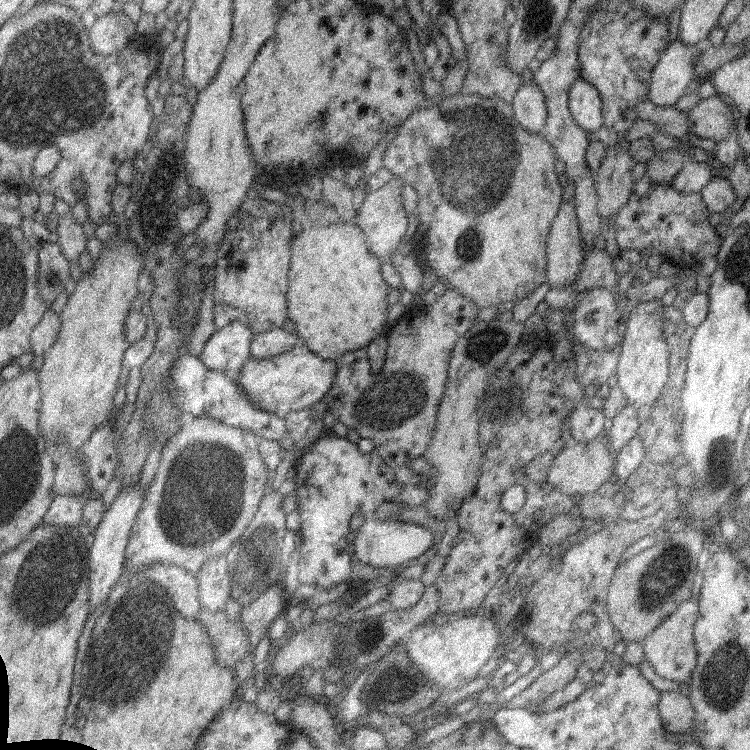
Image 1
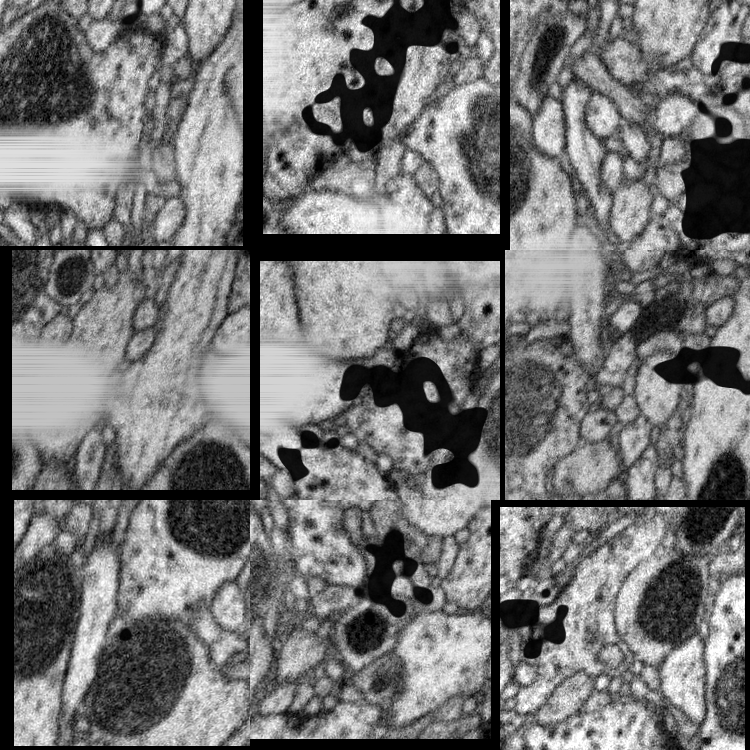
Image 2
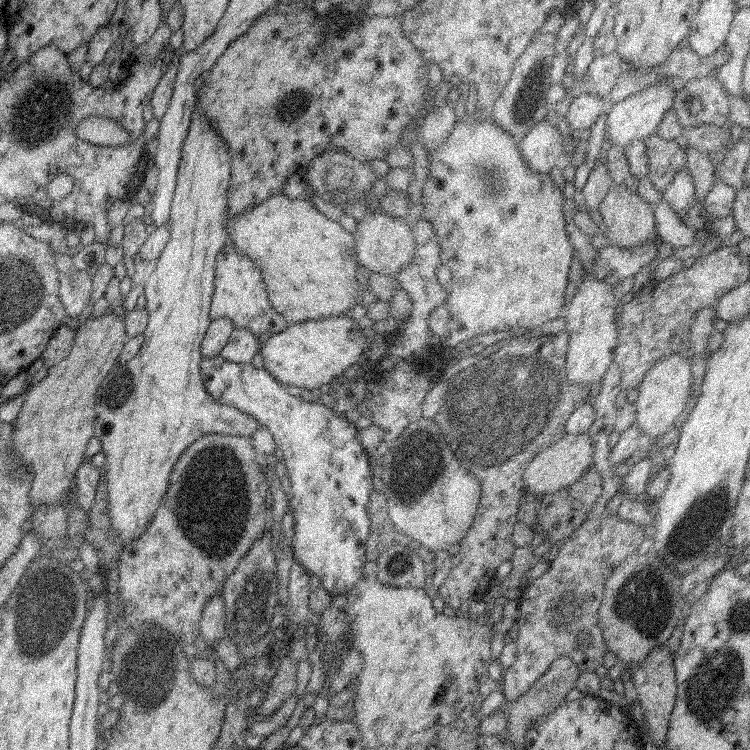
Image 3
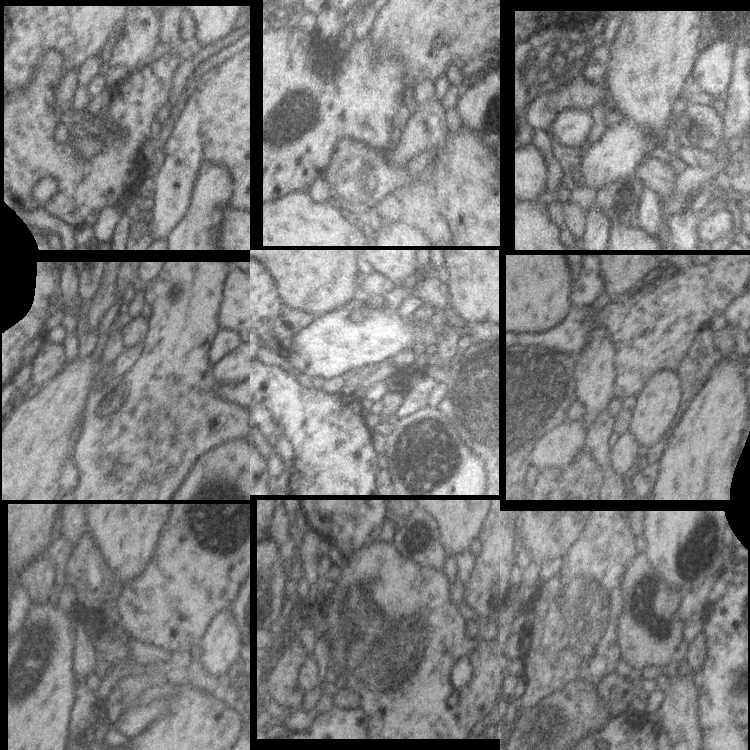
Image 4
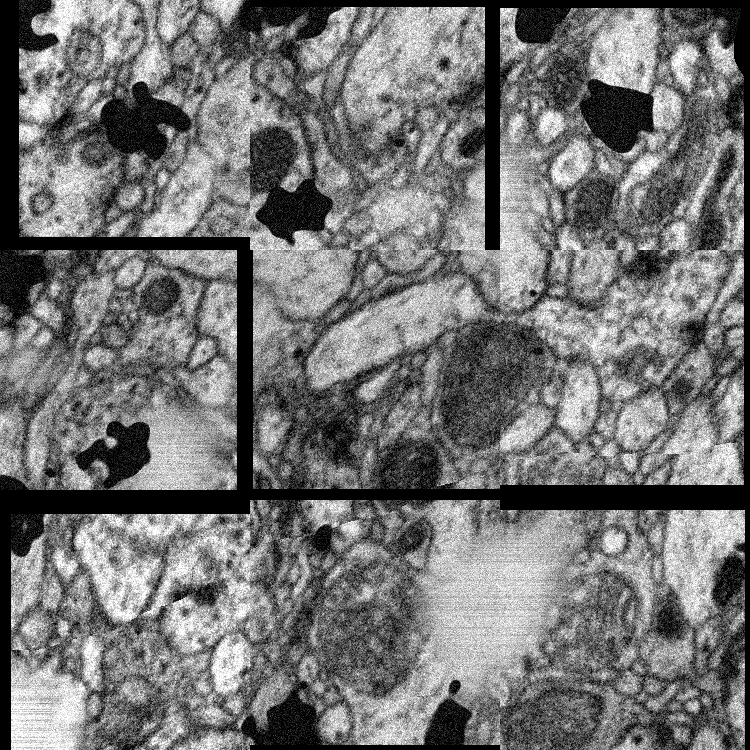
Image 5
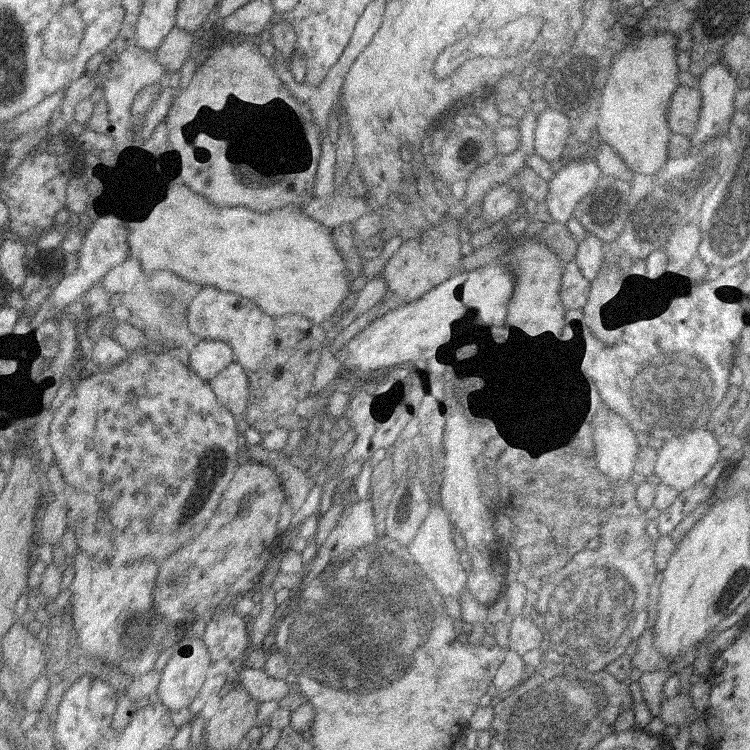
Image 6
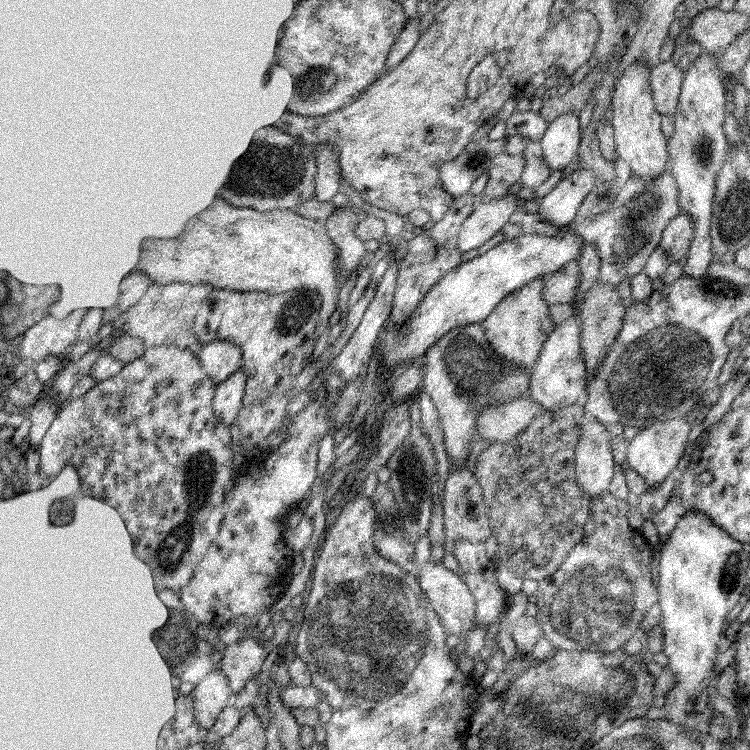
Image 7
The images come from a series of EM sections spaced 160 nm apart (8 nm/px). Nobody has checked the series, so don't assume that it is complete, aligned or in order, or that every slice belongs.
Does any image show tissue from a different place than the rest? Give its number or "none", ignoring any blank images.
none

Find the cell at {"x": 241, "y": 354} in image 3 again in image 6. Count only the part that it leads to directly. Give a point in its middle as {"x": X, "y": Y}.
{"x": 231, "y": 390}

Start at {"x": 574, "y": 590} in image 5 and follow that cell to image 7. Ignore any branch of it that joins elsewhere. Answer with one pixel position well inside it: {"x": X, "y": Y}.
{"x": 592, "y": 606}

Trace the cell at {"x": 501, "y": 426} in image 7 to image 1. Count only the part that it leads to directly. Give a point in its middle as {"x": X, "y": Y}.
{"x": 580, "y": 469}

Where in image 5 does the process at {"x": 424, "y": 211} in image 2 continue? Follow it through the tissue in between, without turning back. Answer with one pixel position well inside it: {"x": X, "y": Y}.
{"x": 406, "y": 250}

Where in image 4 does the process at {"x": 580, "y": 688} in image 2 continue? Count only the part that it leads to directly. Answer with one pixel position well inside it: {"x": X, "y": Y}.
{"x": 544, "y": 735}

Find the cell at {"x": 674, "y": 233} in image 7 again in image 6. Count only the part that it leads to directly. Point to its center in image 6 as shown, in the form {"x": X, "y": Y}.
{"x": 683, "y": 247}

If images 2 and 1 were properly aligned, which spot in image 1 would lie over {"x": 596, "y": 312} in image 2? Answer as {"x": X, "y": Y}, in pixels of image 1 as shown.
{"x": 582, "y": 306}

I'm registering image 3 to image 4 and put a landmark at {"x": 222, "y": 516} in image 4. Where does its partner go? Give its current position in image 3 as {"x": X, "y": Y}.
{"x": 214, "y": 516}

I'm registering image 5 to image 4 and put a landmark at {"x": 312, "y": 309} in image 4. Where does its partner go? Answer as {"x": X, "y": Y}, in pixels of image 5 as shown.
{"x": 315, "y": 319}

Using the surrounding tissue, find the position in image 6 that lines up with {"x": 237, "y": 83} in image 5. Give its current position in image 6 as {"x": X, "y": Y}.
{"x": 228, "y": 67}

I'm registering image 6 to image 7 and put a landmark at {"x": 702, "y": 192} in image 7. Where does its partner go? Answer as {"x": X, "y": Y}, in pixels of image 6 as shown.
{"x": 701, "y": 210}

